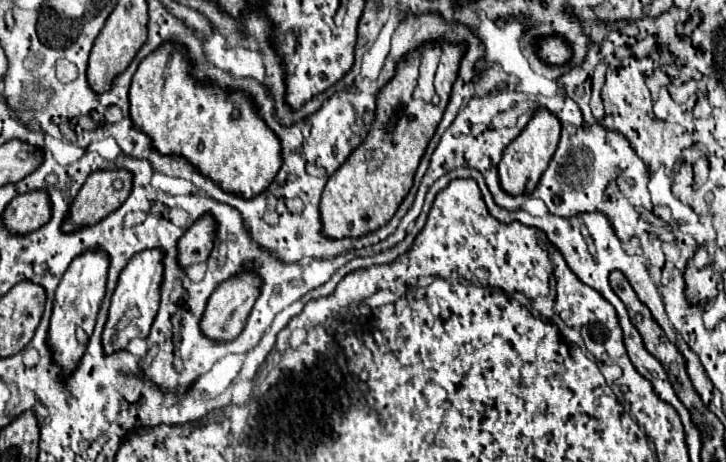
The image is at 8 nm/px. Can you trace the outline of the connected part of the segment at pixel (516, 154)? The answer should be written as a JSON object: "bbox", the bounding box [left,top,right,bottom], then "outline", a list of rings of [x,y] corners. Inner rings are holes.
{"bbox":[498,108,560,194],"outline":[[[538,108],[526,128],[506,146],[502,160],[498,164],[500,184],[508,194],[530,194],[536,188],[536,182],[540,180],[540,174],[546,170],[548,162],[552,160],[552,154],[556,152],[558,140],[560,140],[560,120],[546,108]]]}

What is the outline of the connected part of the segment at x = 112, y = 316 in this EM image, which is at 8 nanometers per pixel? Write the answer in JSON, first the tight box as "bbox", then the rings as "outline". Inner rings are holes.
{"bbox":[104,248,164,354],"outline":[[[148,248],[148,250],[142,250],[138,254],[134,254],[126,268],[122,270],[120,278],[118,278],[118,286],[112,294],[112,304],[110,304],[110,314],[108,314],[108,322],[106,322],[106,328],[104,328],[104,350],[108,354],[116,352],[116,350],[122,350],[128,346],[128,342],[136,336],[140,338],[146,338],[148,336],[148,330],[154,322],[154,316],[158,312],[158,306],[160,306],[160,286],[162,286],[162,280],[164,280],[164,252],[160,248]],[[130,306],[138,306],[140,310],[140,316],[130,320],[130,324],[124,328],[124,330],[116,330],[116,324],[118,320],[122,318],[122,314],[130,308]]]}

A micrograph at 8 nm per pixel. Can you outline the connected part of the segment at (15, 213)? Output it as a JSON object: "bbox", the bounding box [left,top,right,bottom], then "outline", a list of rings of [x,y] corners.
{"bbox":[4,190,50,234],"outline":[[[32,190],[18,194],[8,206],[4,224],[8,230],[26,234],[28,230],[38,230],[50,220],[50,196],[46,190]]]}

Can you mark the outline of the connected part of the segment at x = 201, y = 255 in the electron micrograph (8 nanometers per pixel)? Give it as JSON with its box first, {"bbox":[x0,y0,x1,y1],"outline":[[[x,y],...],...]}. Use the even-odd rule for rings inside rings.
{"bbox":[178,214,216,268],"outline":[[[210,214],[200,216],[180,238],[178,242],[178,258],[180,266],[188,268],[196,262],[206,262],[216,238],[216,220]]]}

